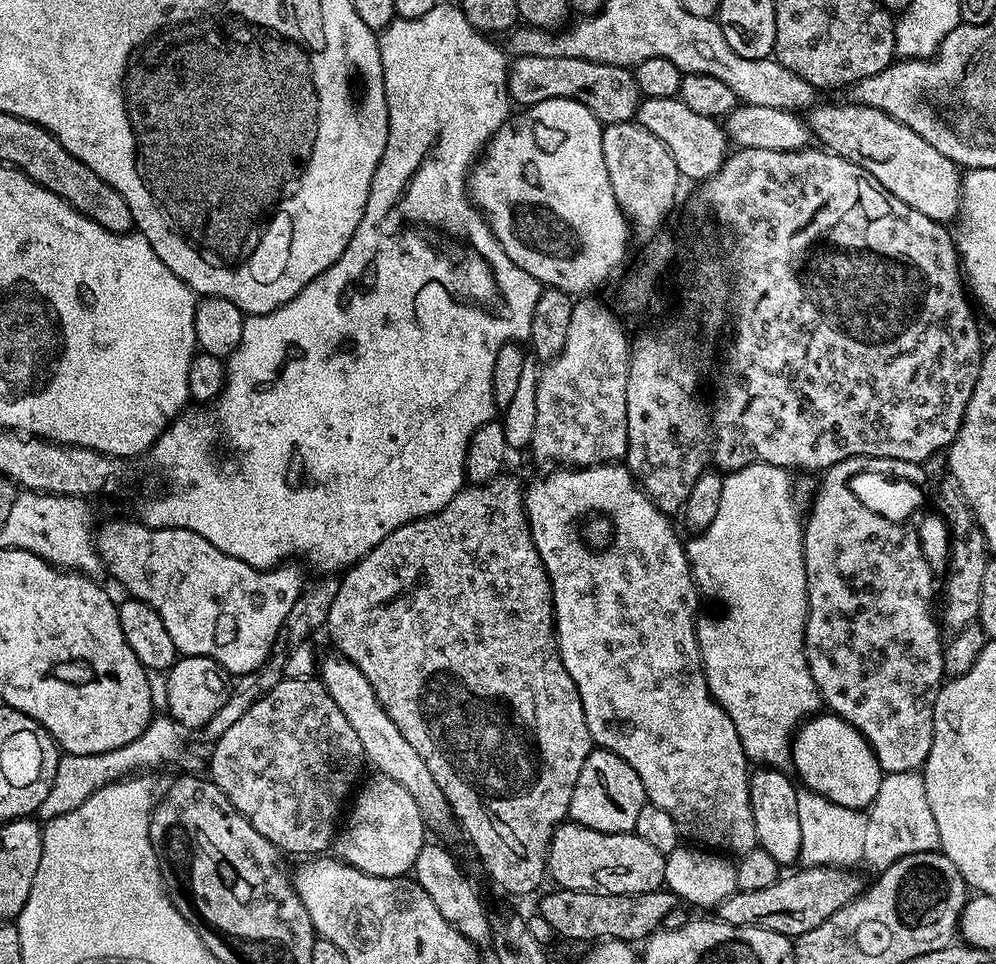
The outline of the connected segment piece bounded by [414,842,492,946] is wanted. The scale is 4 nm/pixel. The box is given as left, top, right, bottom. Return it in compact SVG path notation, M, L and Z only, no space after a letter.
M426 842L422 850L418 850L414 878L434 898L434 906L438 906L438 914L450 922L465 938L477 946L487 945L492 938L492 922L490 912L484 909L480 896L474 885L468 881L466 873L460 869L460 864L440 844Z

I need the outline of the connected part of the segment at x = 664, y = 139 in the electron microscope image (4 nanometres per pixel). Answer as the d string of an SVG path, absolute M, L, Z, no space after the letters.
M650 96L641 99L634 120L646 130L650 130L650 134L654 134L654 138L658 138L658 142L662 142L666 150L670 150L685 181L709 180L724 165L724 160L730 154L730 141L728 133L724 131L723 123L715 116L698 114L690 110L690 106L686 106L686 102L682 102L677 97Z

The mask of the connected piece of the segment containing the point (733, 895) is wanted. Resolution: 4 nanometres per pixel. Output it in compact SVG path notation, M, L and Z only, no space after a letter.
M810 868L799 869L781 875L774 886L765 886L762 890L737 890L731 892L722 903L717 904L714 912L722 922L730 926L743 928L761 928L777 932L789 938L806 934L814 926L822 926L830 914L842 910L851 900L856 899L862 891L862 883L855 876L855 871L846 868Z

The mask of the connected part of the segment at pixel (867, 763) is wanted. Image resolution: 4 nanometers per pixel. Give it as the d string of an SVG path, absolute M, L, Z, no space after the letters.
M817 714L808 717L792 737L792 758L791 767L796 767L800 775L799 783L809 792L817 792L830 802L847 808L867 809L875 800L878 794L879 784L882 782L885 773L880 770L880 763L874 754L874 750L868 745L868 739L854 726L850 726L840 716L831 714Z

